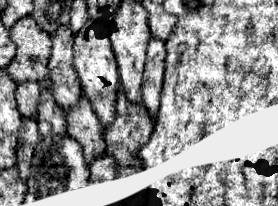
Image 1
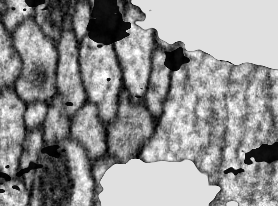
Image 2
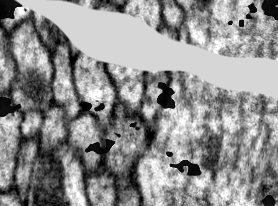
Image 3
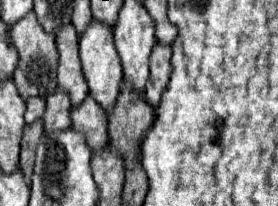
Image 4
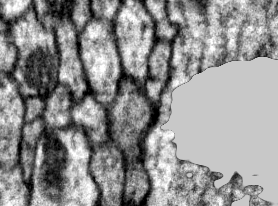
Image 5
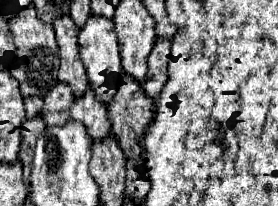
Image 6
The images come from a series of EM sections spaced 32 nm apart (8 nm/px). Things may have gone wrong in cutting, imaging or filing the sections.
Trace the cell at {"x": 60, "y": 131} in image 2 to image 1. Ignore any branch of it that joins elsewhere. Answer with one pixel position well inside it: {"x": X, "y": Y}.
{"x": 52, "y": 121}

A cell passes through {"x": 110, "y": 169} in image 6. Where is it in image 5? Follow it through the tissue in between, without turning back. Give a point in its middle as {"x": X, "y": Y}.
{"x": 108, "y": 166}

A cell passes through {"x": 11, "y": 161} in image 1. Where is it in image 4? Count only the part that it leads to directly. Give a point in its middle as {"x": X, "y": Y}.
{"x": 9, "y": 109}

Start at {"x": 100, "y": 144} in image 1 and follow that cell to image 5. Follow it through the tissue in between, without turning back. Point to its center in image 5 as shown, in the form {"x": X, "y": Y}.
{"x": 91, "y": 116}

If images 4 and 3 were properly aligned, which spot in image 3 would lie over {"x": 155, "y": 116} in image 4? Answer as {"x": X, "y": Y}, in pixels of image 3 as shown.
{"x": 150, "y": 133}

